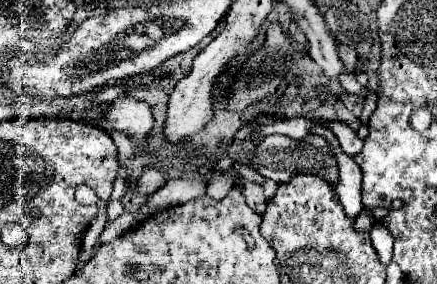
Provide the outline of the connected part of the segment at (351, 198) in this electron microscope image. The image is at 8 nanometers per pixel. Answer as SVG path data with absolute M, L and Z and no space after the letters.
M315 127L311 131L317 135L323 135L333 145L333 153L337 155L337 161L339 161L339 183L337 183L335 191L339 195L339 201L341 201L346 215L351 218L356 217L363 209L359 165L353 161L353 157L349 157L347 153L341 151L341 147L339 147L339 143L331 131L321 129L321 127Z

